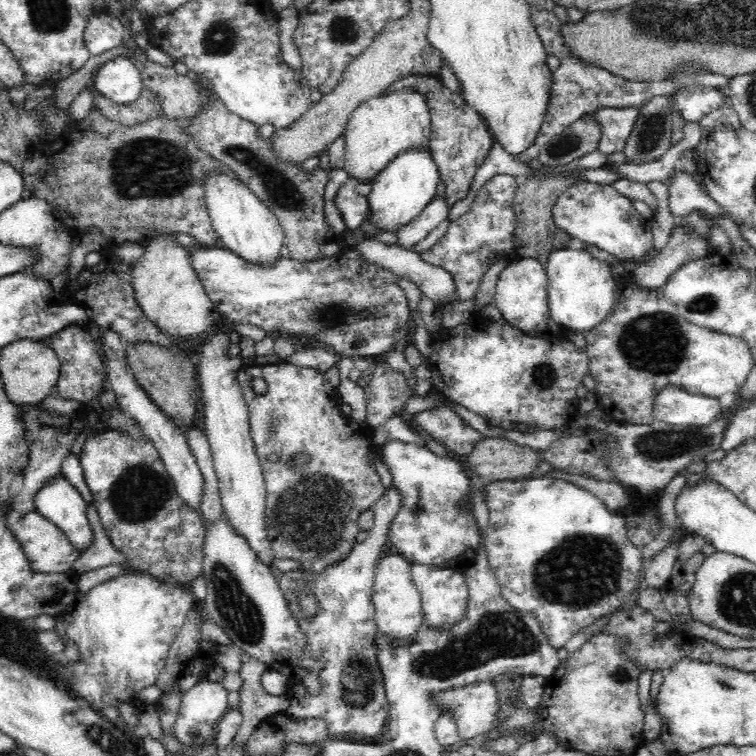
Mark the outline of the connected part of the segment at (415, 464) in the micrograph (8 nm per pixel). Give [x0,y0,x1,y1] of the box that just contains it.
[376,440,486,572]

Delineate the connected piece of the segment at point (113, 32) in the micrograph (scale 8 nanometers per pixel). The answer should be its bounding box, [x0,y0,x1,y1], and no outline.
[85,12,124,55]

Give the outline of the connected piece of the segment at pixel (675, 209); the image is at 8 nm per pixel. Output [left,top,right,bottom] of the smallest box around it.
[668,168,727,219]

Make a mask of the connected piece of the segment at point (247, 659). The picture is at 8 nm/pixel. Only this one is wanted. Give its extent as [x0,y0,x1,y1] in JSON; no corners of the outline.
[233,653,290,744]

